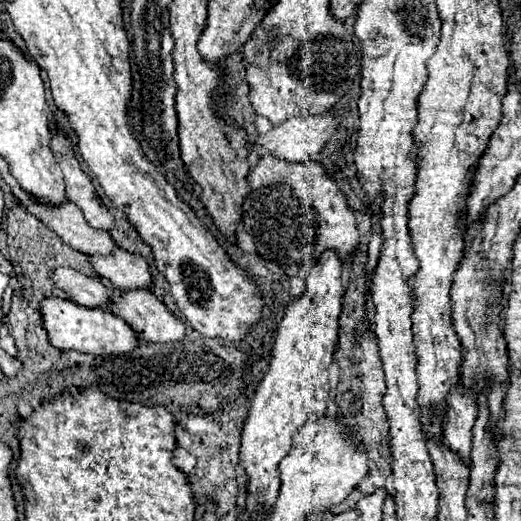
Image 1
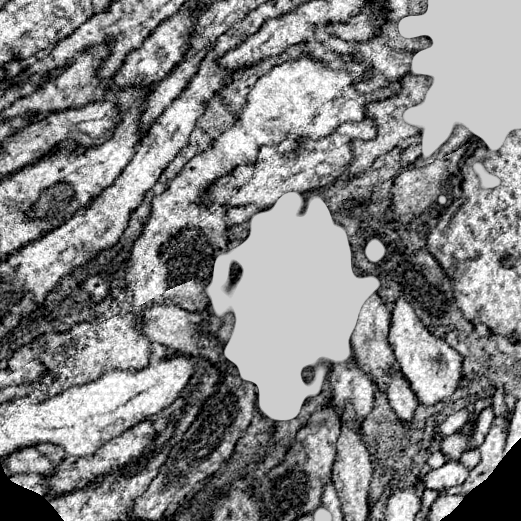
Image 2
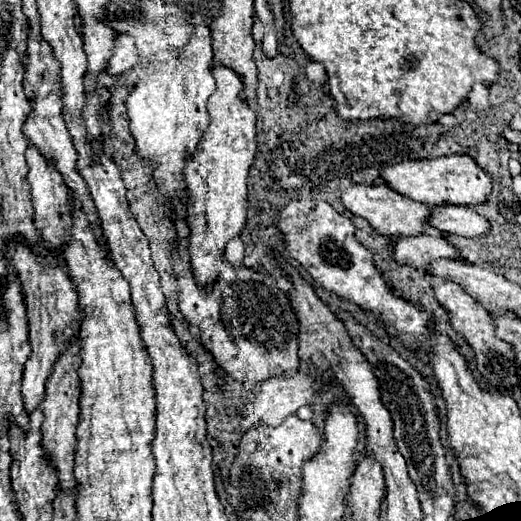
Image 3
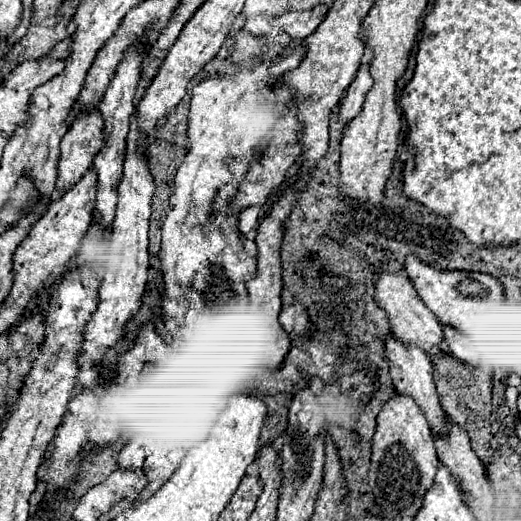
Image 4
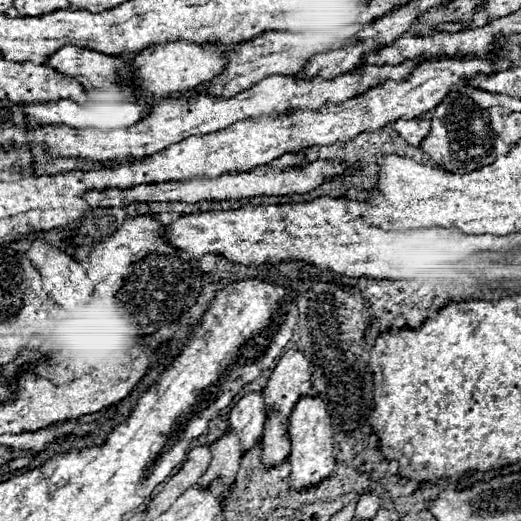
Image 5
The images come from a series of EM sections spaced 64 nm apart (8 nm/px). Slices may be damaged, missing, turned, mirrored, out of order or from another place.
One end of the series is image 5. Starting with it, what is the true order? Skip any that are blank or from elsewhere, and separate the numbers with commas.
5, 1, 3, 2, 4

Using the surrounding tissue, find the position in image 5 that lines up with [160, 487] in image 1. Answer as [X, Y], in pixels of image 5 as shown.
[446, 347]

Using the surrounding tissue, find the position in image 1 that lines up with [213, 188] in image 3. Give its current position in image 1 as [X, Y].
[299, 364]

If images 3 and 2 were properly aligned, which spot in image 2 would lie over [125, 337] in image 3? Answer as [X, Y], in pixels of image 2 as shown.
[98, 170]

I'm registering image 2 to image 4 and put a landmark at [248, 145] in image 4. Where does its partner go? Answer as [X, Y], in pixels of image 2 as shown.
[289, 146]

